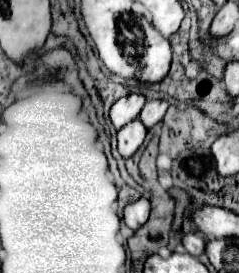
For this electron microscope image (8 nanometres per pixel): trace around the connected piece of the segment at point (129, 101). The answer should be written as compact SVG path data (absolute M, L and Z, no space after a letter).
M129 93L129 95L121 97L121 99L117 99L117 101L113 103L113 107L111 107L111 113L109 113L111 123L113 123L117 129L123 127L125 123L129 123L129 119L135 119L135 117L139 115L139 111L143 109L145 101L147 101L147 99L145 99L143 93Z

